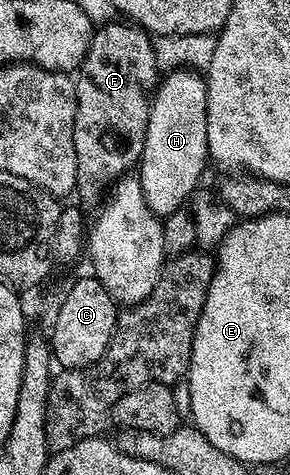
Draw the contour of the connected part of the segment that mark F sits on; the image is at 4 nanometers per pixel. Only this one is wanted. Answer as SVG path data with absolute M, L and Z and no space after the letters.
M115 19L93 30L88 51L78 64L73 78L78 106L72 131L78 164L76 193L90 205L99 204L98 196L107 192L111 179L133 170L142 160L150 103L160 77L155 48L151 34L141 25Z

